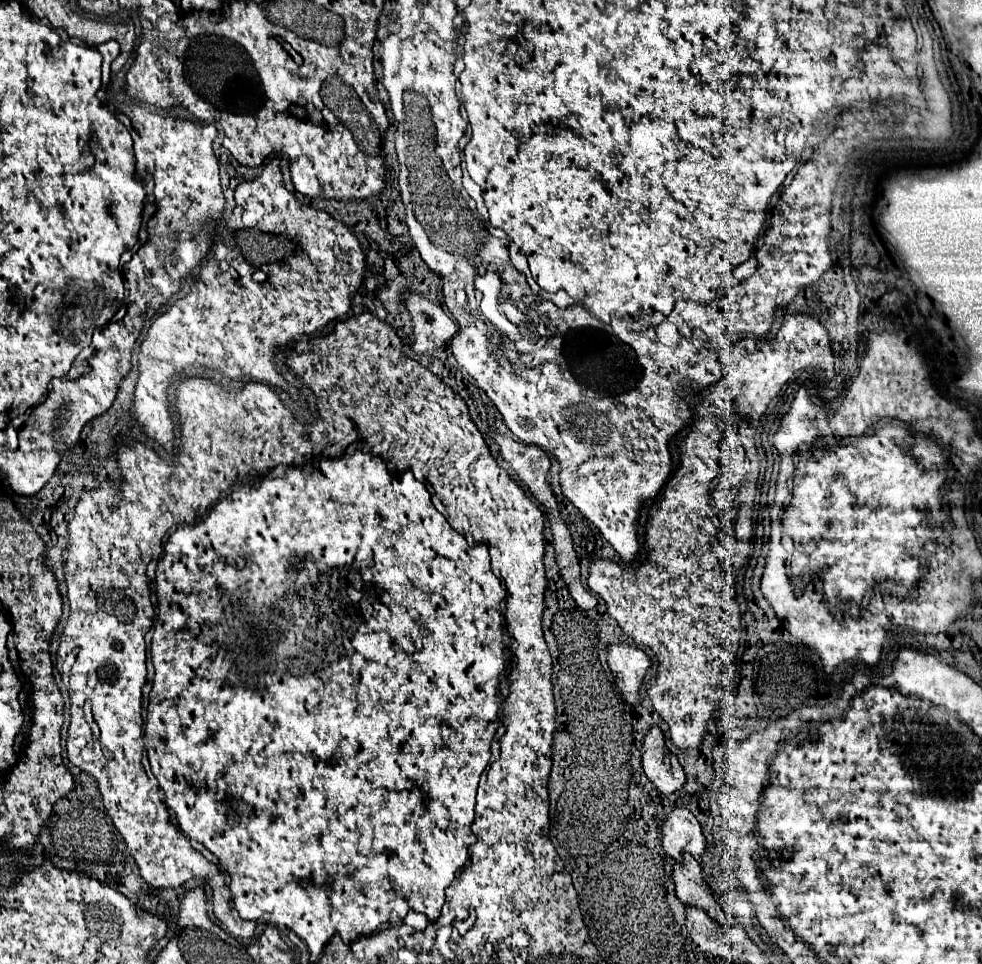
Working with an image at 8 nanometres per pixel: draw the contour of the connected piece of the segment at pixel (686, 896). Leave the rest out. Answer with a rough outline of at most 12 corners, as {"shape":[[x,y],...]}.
{"shape":[[700,862],[674,864],[676,896],[731,926],[732,916],[708,888]]}

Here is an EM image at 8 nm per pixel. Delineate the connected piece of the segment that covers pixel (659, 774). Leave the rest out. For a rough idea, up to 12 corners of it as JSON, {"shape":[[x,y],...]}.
{"shape":[[656,726],[646,734],[642,766],[662,794],[686,784],[678,758]]}

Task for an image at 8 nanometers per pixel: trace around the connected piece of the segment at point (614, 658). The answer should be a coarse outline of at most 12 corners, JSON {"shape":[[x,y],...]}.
{"shape":[[610,646],[608,664],[626,702],[640,702],[652,664],[640,648]]}

